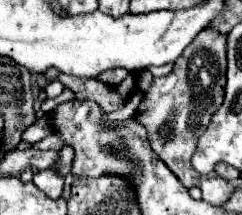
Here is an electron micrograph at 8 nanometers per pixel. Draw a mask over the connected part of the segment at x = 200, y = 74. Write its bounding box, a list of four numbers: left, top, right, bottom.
[136,27,226,187]

